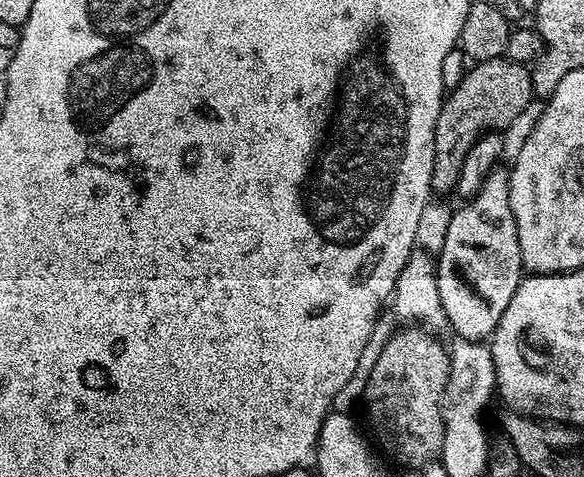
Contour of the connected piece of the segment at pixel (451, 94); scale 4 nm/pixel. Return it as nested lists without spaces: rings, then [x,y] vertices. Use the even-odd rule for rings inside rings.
[[[505,55],[497,57],[496,59],[488,59],[487,61],[480,61],[469,66],[471,69],[467,73],[463,72],[461,74],[462,82],[459,86],[451,88],[449,92],[445,94],[444,100],[442,102],[442,110],[440,115],[436,119],[436,131],[434,132],[434,166],[432,167],[432,179],[430,180],[431,190],[438,195],[446,195],[442,193],[453,194],[458,187],[458,180],[460,179],[460,171],[464,167],[464,159],[468,155],[468,151],[472,151],[472,147],[476,143],[476,139],[480,139],[483,133],[488,133],[491,131],[506,131],[513,121],[518,121],[522,117],[522,112],[529,107],[530,101],[535,100],[534,96],[534,78],[532,76],[531,70],[527,68],[525,64],[520,62],[510,61]]]

